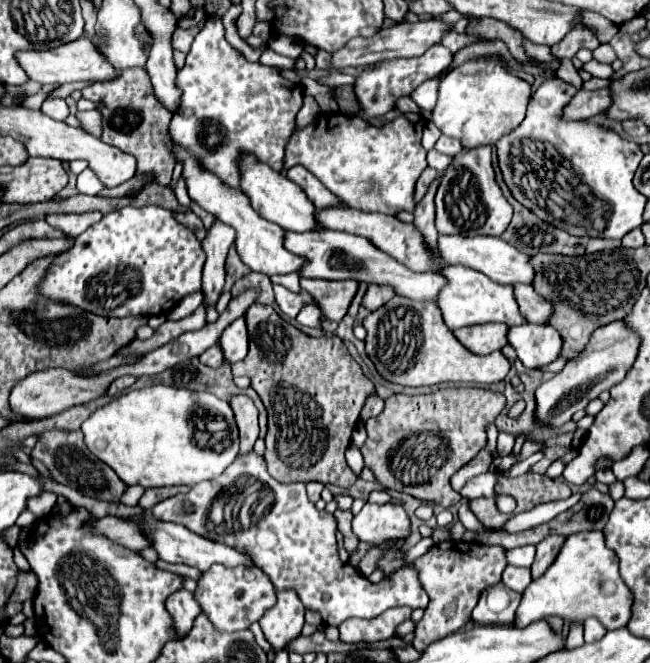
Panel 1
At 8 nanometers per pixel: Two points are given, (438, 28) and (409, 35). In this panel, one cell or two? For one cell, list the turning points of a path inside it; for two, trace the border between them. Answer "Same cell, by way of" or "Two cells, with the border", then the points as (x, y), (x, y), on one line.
Same cell, by way of (423, 30)

